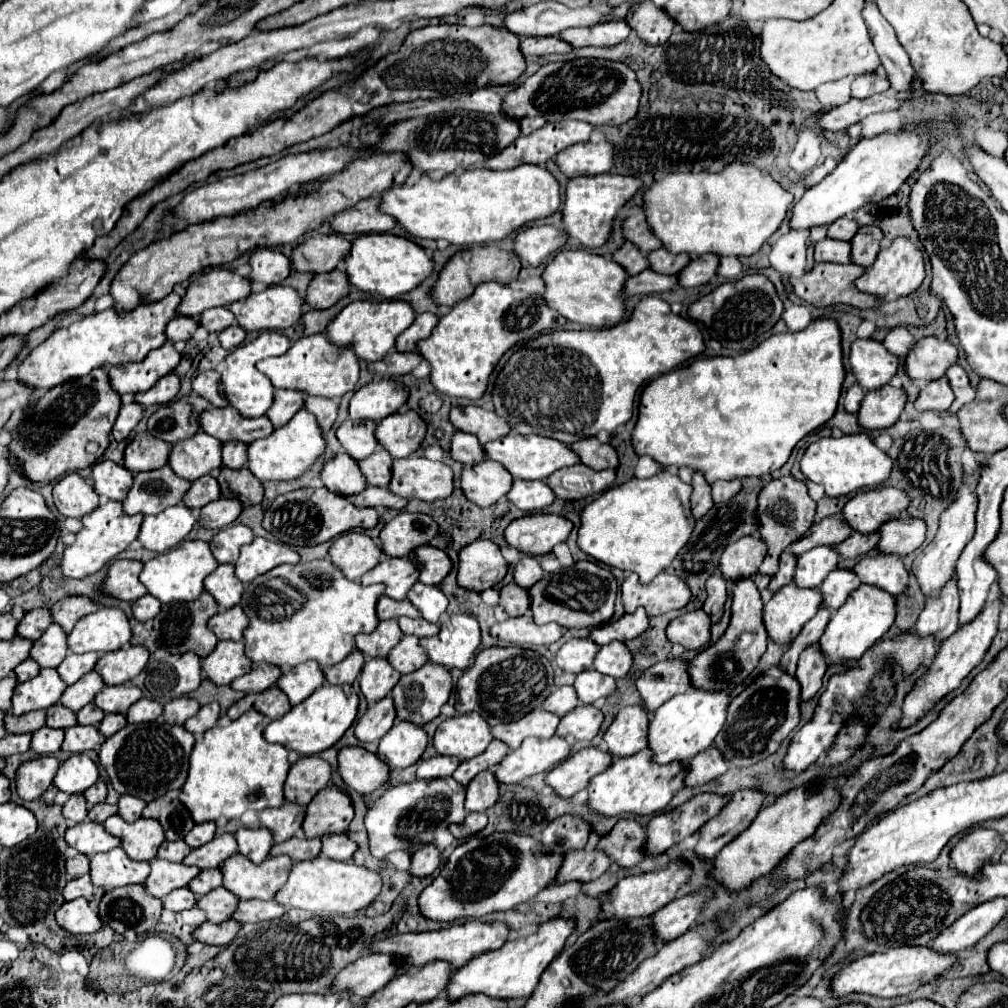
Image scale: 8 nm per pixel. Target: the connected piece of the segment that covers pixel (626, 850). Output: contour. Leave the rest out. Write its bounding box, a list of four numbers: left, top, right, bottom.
[597,819,645,869]

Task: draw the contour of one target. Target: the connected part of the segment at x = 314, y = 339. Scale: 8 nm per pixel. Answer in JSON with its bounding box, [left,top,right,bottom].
[255,333,359,399]

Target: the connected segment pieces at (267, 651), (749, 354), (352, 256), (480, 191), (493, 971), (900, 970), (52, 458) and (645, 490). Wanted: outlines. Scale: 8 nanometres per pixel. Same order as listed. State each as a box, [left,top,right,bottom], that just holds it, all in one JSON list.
[[239,559,383,669],[631,319,845,485],[343,233,433,299],[379,165,561,245],[447,919,575,1001],[831,947,957,997],[9,369,121,485],[577,471,695,583]]

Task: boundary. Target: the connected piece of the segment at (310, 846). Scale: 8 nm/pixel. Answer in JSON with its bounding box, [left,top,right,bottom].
[271,837,321,861]

